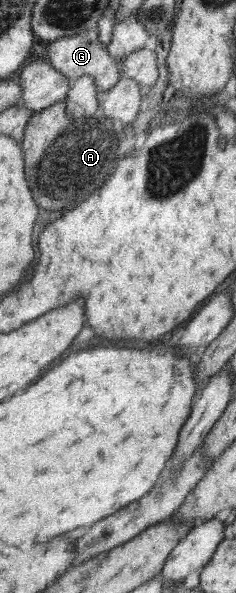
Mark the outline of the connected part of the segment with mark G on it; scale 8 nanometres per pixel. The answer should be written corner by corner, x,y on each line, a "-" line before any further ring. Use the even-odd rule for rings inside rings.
98,29
57,39
55,42
46,44
46,51
55,70
71,81
82,77
92,77
95,85
101,91
112,89
123,79
121,60
115,59
109,54
107,45
103,44
99,38

